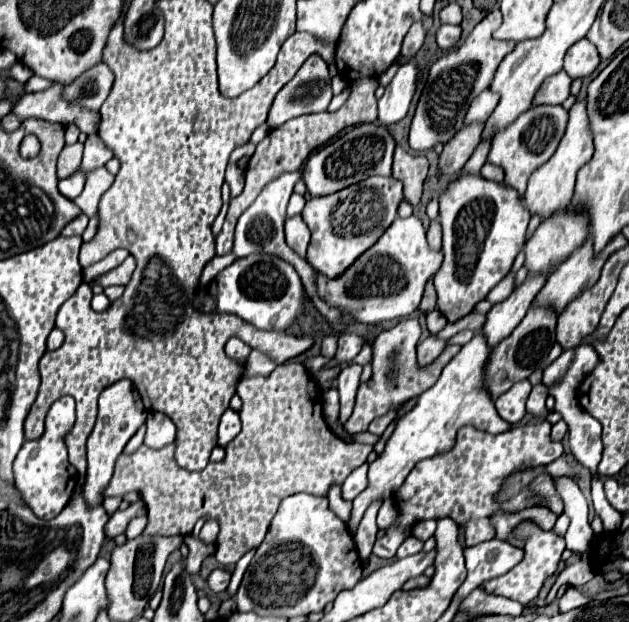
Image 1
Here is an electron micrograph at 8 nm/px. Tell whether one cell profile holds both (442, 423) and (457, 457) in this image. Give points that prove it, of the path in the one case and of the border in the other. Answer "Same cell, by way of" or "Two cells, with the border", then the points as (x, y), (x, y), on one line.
Two cells, with the border (417, 464), (421, 460), (443, 455), (451, 450), (456, 444), (459, 430), (462, 430), (465, 426), (474, 426), (477, 427), (477, 430), (490, 433)

